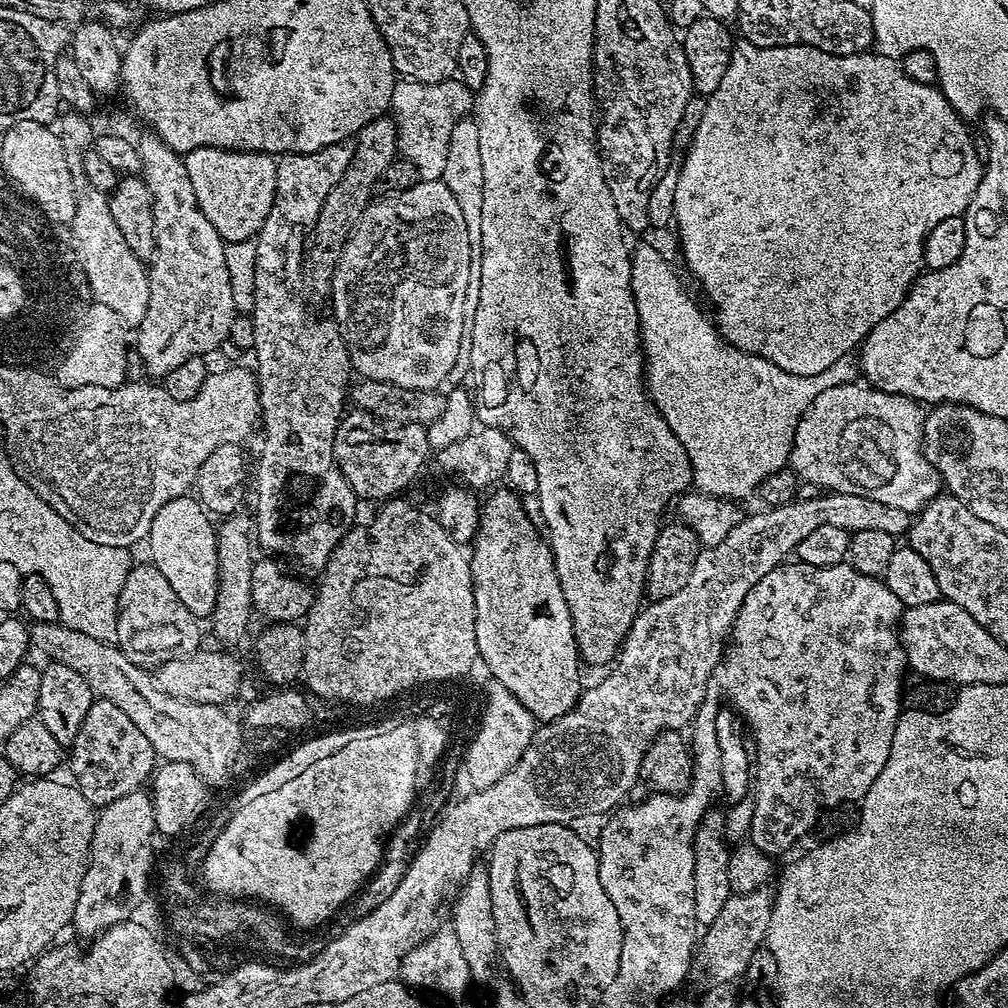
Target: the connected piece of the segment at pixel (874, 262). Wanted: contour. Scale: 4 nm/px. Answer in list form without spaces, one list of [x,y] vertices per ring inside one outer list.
[[[741,39],[732,49],[728,68],[725,70],[722,80],[718,82],[718,88],[703,102],[705,102],[704,113],[701,114],[700,121],[696,124],[696,133],[692,136],[692,145],[689,146],[688,153],[685,154],[684,161],[680,164],[680,173],[676,176],[676,185],[672,188],[672,212],[676,215],[676,228],[680,231],[680,252],[684,255],[684,264],[692,271],[693,278],[700,283],[701,290],[708,295],[708,300],[712,303],[713,310],[716,311],[714,327],[722,337],[723,343],[732,345],[743,352],[748,352],[750,355],[768,359],[774,365],[781,367],[782,370],[789,371],[790,374],[819,374],[828,366],[833,365],[838,358],[842,358],[843,355],[855,353],[870,334],[870,330],[874,326],[878,326],[878,322],[882,322],[882,318],[890,318],[890,314],[894,314],[894,310],[898,310],[898,306],[902,304],[906,294],[911,292],[912,283],[922,275],[924,239],[928,237],[930,230],[934,230],[934,226],[938,226],[938,222],[942,222],[942,218],[963,216],[964,211],[970,206],[980,181],[978,165],[982,160],[981,153],[979,156],[975,146],[972,145],[972,136],[968,133],[967,126],[964,125],[967,123],[962,119],[960,113],[951,108],[948,99],[945,98],[939,87],[912,80],[893,57],[882,56],[872,50],[859,52],[857,56],[835,56],[801,44],[786,46],[785,48],[759,48],[750,43],[749,40]]]

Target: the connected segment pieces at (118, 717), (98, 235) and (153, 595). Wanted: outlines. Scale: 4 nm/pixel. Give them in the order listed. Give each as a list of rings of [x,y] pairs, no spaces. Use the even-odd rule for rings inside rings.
[[[93,699],[86,718],[82,718],[82,730],[74,738],[66,752],[66,768],[72,771],[71,783],[93,806],[103,806],[137,791],[140,784],[153,775],[158,757],[146,734],[130,722],[129,716],[118,710],[114,702]]]
[[[76,156],[76,174],[72,181],[76,187],[76,201],[79,205],[75,241],[78,242],[79,257],[83,259],[84,267],[88,270],[88,276],[96,290],[92,299],[118,314],[121,325],[139,326],[142,318],[146,318],[146,306],[150,302],[148,268],[145,261],[139,260],[134,250],[126,246],[126,238],[122,238],[122,230],[118,230],[110,214],[109,193],[99,192],[86,173],[80,175],[80,156]]]
[[[151,562],[133,563],[117,600],[116,644],[130,662],[159,666],[166,660],[193,655],[201,647],[198,625],[197,618],[179,600],[162,571]]]

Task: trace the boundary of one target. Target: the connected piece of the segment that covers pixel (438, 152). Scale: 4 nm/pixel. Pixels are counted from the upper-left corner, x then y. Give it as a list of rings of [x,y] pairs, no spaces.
[[[459,78],[427,84],[401,79],[392,91],[390,118],[396,124],[399,159],[414,166],[420,180],[439,180],[446,168],[446,146],[450,130],[473,111],[474,94]]]

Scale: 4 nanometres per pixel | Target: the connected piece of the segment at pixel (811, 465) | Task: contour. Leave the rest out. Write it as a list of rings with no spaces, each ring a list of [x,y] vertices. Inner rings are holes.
[[[860,382],[833,386],[815,398],[796,424],[790,457],[791,471],[803,483],[805,480],[808,484],[817,484],[820,487],[817,489],[838,494],[856,494],[858,498],[870,498],[874,502],[896,506],[915,514],[942,492],[936,469],[924,456],[924,417],[921,405],[908,396],[878,392]]]

